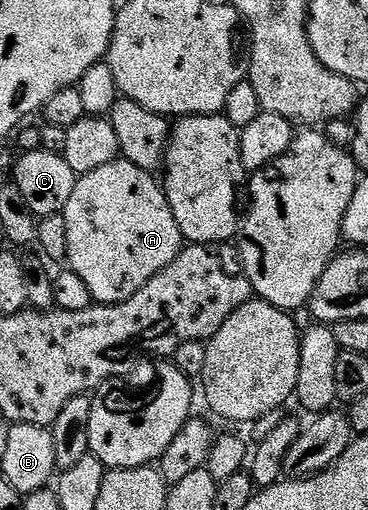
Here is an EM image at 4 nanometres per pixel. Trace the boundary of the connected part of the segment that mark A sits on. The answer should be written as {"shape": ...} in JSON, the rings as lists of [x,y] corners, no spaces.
{"shape":[[[110,162],[94,172],[82,175],[73,188],[73,196],[69,196],[69,204],[61,211],[65,220],[65,228],[69,228],[69,252],[66,265],[93,292],[95,302],[108,306],[129,300],[161,268],[173,264],[173,260],[185,245],[183,234],[177,228],[177,220],[173,216],[173,208],[169,208],[167,194],[157,181],[155,174],[137,168],[132,162]]]}

